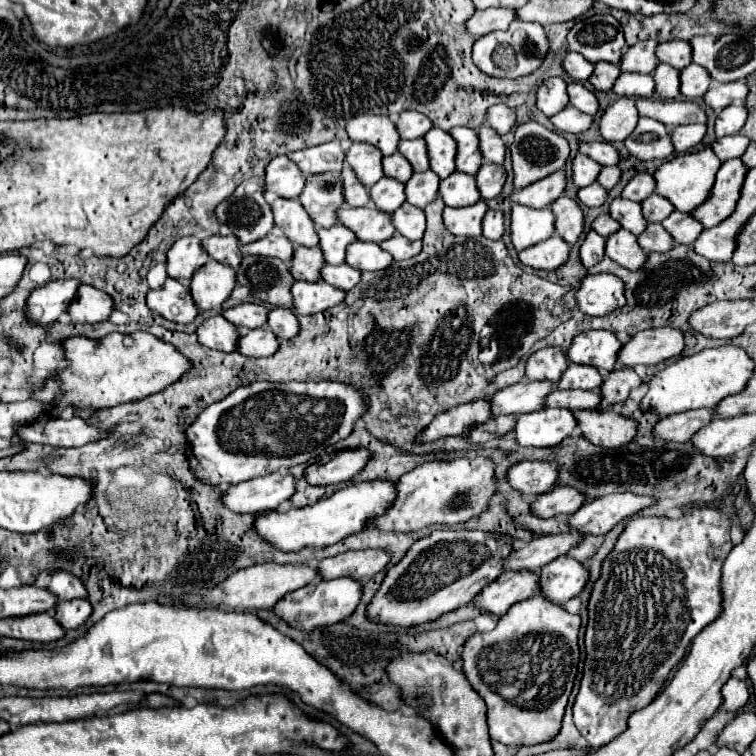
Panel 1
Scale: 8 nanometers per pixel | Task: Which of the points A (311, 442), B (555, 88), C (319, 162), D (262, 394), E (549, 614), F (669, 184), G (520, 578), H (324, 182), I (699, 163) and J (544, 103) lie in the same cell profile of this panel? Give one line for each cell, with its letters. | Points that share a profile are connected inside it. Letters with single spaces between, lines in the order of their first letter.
A D
B J
C
E
F I
G
H

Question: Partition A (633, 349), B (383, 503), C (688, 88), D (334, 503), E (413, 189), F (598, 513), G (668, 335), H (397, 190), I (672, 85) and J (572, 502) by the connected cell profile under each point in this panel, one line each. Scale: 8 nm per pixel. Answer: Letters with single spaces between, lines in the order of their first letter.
A G
B D
C
E
F
H
I
J

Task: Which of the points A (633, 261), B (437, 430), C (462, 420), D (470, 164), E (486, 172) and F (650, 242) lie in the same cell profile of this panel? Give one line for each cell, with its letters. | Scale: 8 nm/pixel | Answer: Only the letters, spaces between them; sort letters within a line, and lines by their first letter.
A
B C
D
E
F

